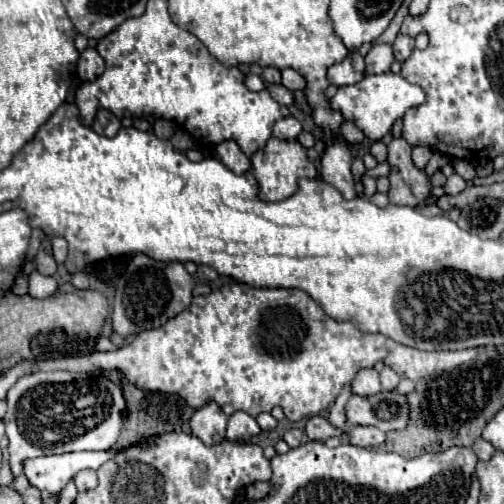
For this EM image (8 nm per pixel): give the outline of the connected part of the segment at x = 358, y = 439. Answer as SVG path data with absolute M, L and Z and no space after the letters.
M352 427L350 433L348 433L348 441L352 445L366 447L366 449L382 445L384 439L386 439L386 435L376 427Z

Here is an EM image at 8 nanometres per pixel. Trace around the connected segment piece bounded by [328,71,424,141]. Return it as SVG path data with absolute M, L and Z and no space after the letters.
M380 73L380 75L364 75L362 81L348 87L338 87L336 95L330 99L328 107L332 111L342 113L344 121L354 123L368 139L380 141L408 109L420 105L424 101L424 91L418 85L408 83L402 75L396 73Z

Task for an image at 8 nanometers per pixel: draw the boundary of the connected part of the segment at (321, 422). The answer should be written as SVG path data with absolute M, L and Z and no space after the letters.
M314 415L306 421L306 435L308 439L312 441L326 441L330 437L344 437L344 433L340 429L336 429L328 419L320 417L320 415Z

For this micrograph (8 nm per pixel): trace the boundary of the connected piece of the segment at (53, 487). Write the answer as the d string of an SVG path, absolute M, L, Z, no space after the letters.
M82 451L82 453L62 453L62 455L46 455L24 459L24 475L28 481L40 491L60 493L66 483L76 477L82 469L98 469L102 463L112 459L114 451Z

